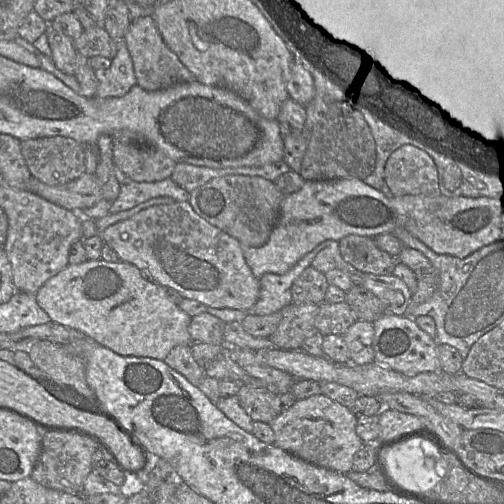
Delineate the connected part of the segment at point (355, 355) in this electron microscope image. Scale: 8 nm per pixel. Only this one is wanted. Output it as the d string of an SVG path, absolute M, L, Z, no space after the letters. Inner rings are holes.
M356 320L343 334L349 350L350 363L366 365L374 362L373 338L375 330L372 322Z

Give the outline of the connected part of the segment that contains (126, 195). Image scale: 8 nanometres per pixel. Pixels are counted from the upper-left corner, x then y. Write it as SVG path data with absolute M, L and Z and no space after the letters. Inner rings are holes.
M117 166L115 176L120 185L117 199L112 203L109 214L129 210L147 200L156 197L171 197L175 202L187 202L190 194L166 178L159 182L136 182L123 173Z

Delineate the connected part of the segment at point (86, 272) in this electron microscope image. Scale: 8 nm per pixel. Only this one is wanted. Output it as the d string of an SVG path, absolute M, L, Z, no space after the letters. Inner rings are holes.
M99 259L69 264L35 295L52 322L76 329L121 356L164 361L174 347L193 343L188 330L191 317L167 297L165 287L128 262Z

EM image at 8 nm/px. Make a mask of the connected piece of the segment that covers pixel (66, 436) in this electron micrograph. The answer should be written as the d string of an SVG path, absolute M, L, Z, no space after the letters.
M52 430L43 432L41 450L31 473L38 484L70 495L82 495L84 481L92 471L92 455L100 447L93 437L75 430Z

